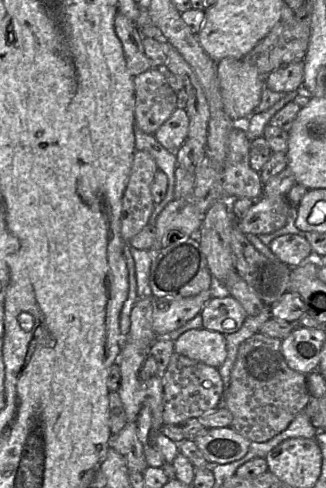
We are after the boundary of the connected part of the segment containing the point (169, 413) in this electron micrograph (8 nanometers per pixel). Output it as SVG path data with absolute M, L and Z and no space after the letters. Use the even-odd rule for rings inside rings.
M174 352L164 375L163 424L179 425L215 410L222 392L223 382L218 368Z

